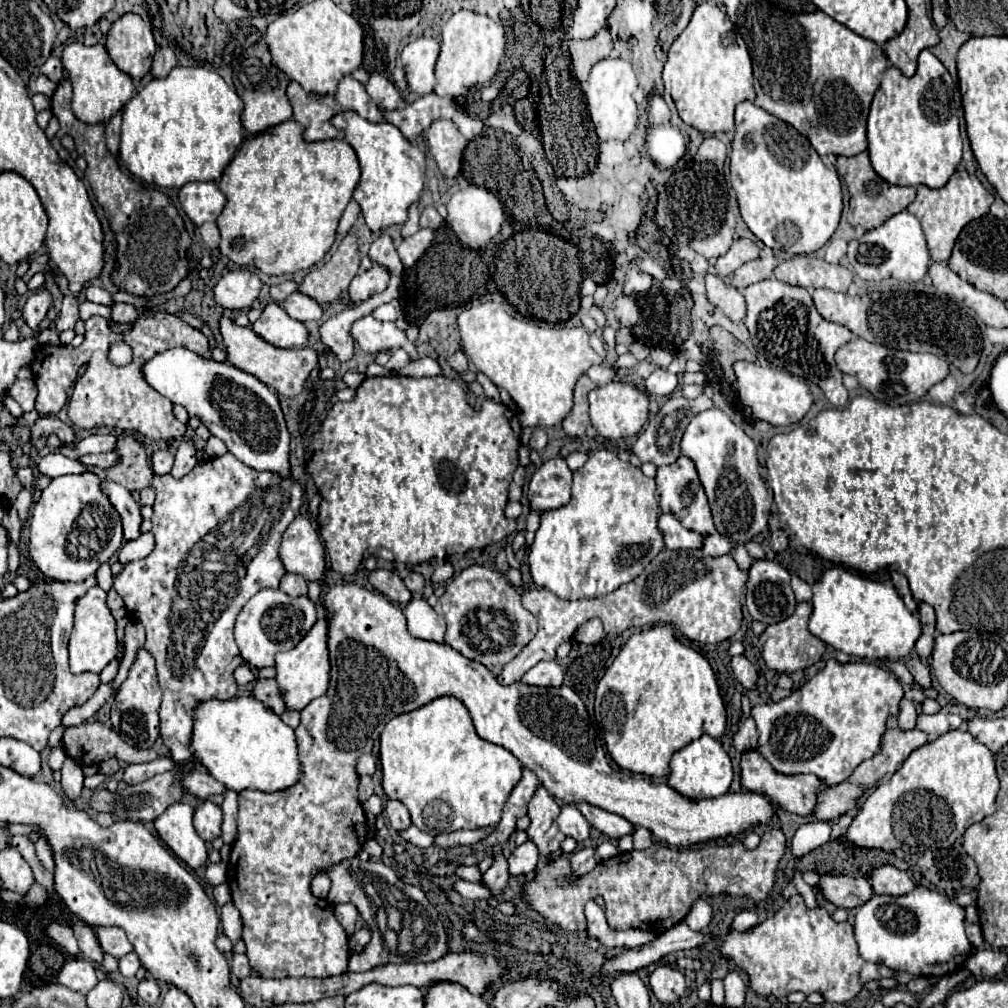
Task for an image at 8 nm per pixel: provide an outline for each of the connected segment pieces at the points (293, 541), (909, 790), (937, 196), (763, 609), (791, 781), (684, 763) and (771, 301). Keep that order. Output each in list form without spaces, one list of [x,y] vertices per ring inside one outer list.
[[[297,515],[283,533],[279,557],[285,571],[299,573],[305,581],[319,581],[323,577],[323,543],[319,541],[315,525],[305,515]]]
[[[955,729],[915,749],[903,763],[903,767],[889,779],[881,781],[875,791],[865,799],[857,817],[845,833],[845,841],[855,847],[877,847],[883,851],[901,849],[907,855],[921,855],[927,849],[945,849],[955,843],[965,829],[977,821],[995,813],[995,797],[999,791],[999,779],[995,773],[993,753],[979,743],[969,731]]]
[[[964,115],[959,116],[959,124],[963,139],[963,155],[959,166],[953,173],[953,177],[941,189],[929,189],[925,185],[919,185],[917,187],[917,199],[907,207],[907,211],[913,213],[921,221],[923,233],[925,233],[925,239],[927,239],[927,247],[929,247],[929,255],[935,263],[945,263],[951,257],[951,249],[953,249],[955,239],[959,237],[961,229],[971,219],[979,219],[981,215],[989,213],[989,207],[993,203],[993,195],[981,185],[981,181],[977,179],[975,174],[977,162],[967,136]]]
[[[753,561],[747,581],[747,609],[755,621],[773,625],[795,613],[791,575],[777,561]]]
[[[747,751],[741,759],[741,785],[747,791],[755,791],[765,795],[771,803],[783,807],[789,813],[795,815],[811,815],[813,805],[815,805],[815,797],[821,791],[819,789],[819,779],[817,777],[783,777],[781,773],[775,773],[771,769],[771,765],[767,765],[767,761],[763,761],[763,757],[757,751]]]
[[[709,735],[699,737],[697,741],[685,745],[679,749],[669,763],[669,775],[667,775],[667,785],[681,793],[683,797],[691,801],[701,801],[701,799],[711,799],[711,797],[721,797],[729,791],[729,785],[733,781],[733,767],[731,759],[721,747],[719,741],[711,739]]]
[[[763,279],[755,285],[749,285],[745,289],[745,301],[745,325],[751,333],[751,343],[755,345],[757,353],[779,369],[785,369],[805,381],[819,385],[833,407],[845,407],[849,397],[847,389],[841,383],[843,373],[837,369],[833,355],[841,345],[853,339],[851,331],[843,325],[825,321],[817,313],[807,289],[793,287],[777,279]]]

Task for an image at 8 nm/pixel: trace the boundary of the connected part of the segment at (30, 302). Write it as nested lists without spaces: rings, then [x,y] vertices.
[[[45,287],[39,289],[37,293],[29,295],[29,299],[27,299],[25,307],[23,307],[23,319],[25,319],[25,323],[33,329],[35,335],[41,333],[39,323],[45,319],[47,309],[51,307],[51,303],[53,303],[53,297],[51,297],[49,289],[45,289]]]

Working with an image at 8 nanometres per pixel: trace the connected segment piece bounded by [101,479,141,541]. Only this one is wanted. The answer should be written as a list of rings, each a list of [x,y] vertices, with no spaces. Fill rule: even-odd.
[[[101,479],[101,491],[105,493],[105,497],[111,501],[111,505],[115,507],[115,511],[121,515],[121,523],[123,523],[123,533],[125,539],[137,539],[139,533],[139,525],[141,525],[141,515],[139,515],[139,503],[135,501],[133,493],[129,493],[123,485]]]

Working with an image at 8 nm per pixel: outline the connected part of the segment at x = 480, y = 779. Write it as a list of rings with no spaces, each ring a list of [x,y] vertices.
[[[439,697],[425,705],[423,709],[415,709],[411,713],[393,717],[383,733],[381,733],[381,769],[383,769],[383,789],[389,799],[401,801],[411,815],[411,823],[421,831],[437,837],[441,833],[457,831],[457,829],[475,829],[485,825],[497,825],[501,811],[513,791],[513,787],[521,781],[521,763],[507,749],[483,741],[473,727],[469,711],[455,697]]]

